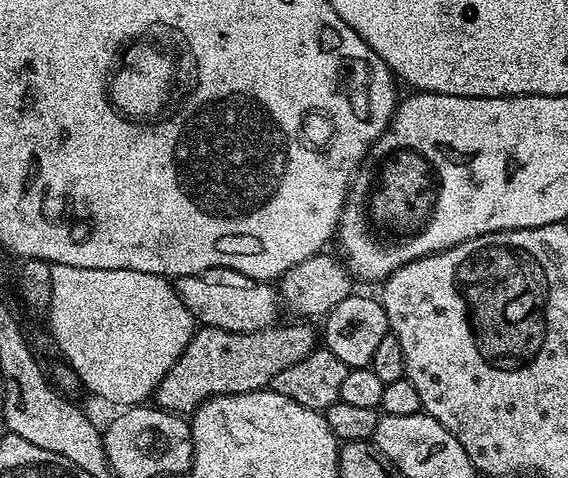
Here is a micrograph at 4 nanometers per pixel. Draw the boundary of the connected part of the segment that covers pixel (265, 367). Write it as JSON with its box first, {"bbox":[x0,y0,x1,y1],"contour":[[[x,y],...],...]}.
{"bbox":[154,323,318,415],"contour":[[[277,323],[270,329],[259,329],[253,333],[239,333],[238,331],[226,331],[225,329],[197,328],[192,334],[186,351],[166,371],[162,383],[156,388],[154,401],[159,408],[167,409],[176,415],[191,414],[199,405],[209,397],[221,397],[222,395],[234,395],[235,393],[253,393],[259,389],[271,386],[274,375],[278,371],[286,371],[286,367],[294,367],[294,363],[302,363],[306,355],[310,355],[318,348],[318,333],[311,329],[311,324],[283,325]]]}

